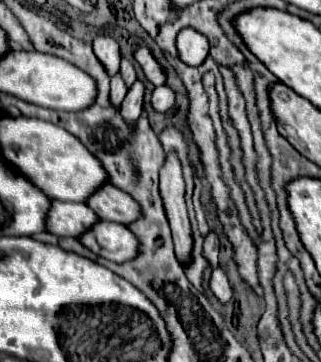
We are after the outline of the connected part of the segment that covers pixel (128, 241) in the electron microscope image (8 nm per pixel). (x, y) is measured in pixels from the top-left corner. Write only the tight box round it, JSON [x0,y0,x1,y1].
[78,221,138,263]

